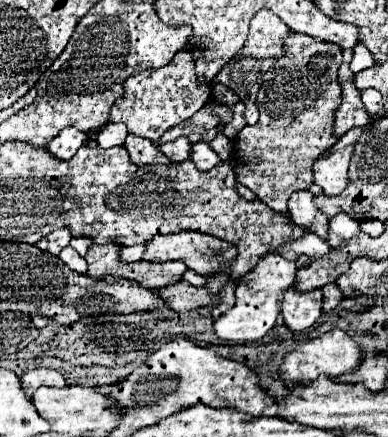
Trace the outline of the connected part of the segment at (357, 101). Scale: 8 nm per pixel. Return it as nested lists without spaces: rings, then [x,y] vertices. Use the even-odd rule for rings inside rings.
[[[343,50],[343,64],[339,66],[339,84],[343,90],[343,102],[335,112],[335,128],[333,134],[339,138],[343,132],[347,132],[353,126],[361,126],[367,122],[369,114],[365,114],[365,106],[361,102],[359,90],[355,88],[355,74],[349,68],[349,62],[353,58],[353,50]]]

